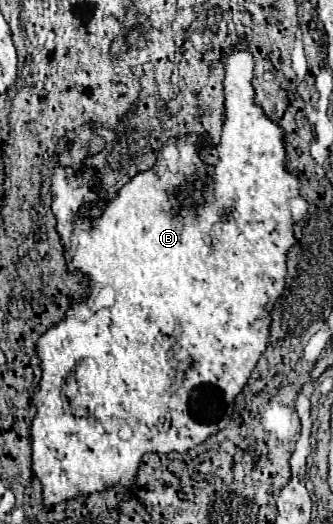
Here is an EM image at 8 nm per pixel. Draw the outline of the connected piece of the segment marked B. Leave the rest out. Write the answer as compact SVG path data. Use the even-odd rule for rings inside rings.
M246 34L238 36L238 42L224 54L224 124L222 124L222 134L220 134L220 142L216 144L216 152L218 152L218 162L212 168L214 174L214 188L206 187L203 192L196 190L196 193L181 194L195 199L199 203L203 201L204 208L199 208L196 218L176 217L174 214L177 209L176 194L178 191L186 191L192 188L194 180L198 176L204 176L206 166L198 156L198 144L196 144L196 136L188 134L178 139L172 139L167 142L164 150L159 154L158 160L154 167L146 172L138 172L128 184L124 184L114 198L110 198L102 210L100 216L92 218L92 216L82 216L78 214L78 208L82 206L92 206L94 202L98 202L102 198L102 184L98 178L98 170L96 168L82 168L82 170L74 170L70 166L56 166L54 168L54 178L52 178L52 186L50 186L50 194L52 194L52 212L56 216L56 232L60 234L60 242L64 246L64 258L66 258L66 266L68 272L82 272L88 278L88 288L90 294L86 300L76 300L70 302L70 308L64 314L64 320L50 326L36 342L36 354L40 358L40 368L42 368L42 378L38 382L38 388L32 396L32 402L36 406L36 416L30 424L30 448L32 448L32 474L40 480L42 484L42 504L46 508L52 508L64 500L72 500L80 494L94 494L94 492L104 492L112 486L124 486L130 488L134 484L134 478L138 474L138 466L142 462L142 456L148 452L188 452L190 448L202 444L208 436L218 434L220 430L224 430L234 414L234 398L242 392L242 388L248 384L250 374L254 372L258 358L264 354L264 350L270 344L270 322L272 322L272 310L274 310L274 302L282 296L284 288L286 288L286 254L288 250L296 244L294 238L294 220L290 214L290 198L296 198L300 192L300 182L296 178L296 174L288 172L286 168L286 142L284 142L284 130L280 128L278 122L270 120L264 110L254 102L254 86L252 86L252 70L254 70L254 58L250 54L248 48L248 40ZM230 208L238 212L236 220L228 220L228 222L218 222L218 212ZM204 234L212 234L214 240L214 248L208 250L208 246L204 244ZM138 282L150 282L148 288L136 290Z

